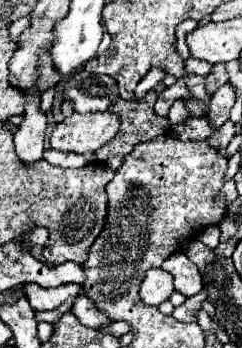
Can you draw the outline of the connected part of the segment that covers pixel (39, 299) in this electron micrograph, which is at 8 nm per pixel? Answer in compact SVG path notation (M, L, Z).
M26 284L22 290L24 290L32 310L40 312L40 310L54 310L54 308L58 308L68 296L76 294L80 290L80 286L64 284L64 286L58 286L58 288L40 288L36 284Z

